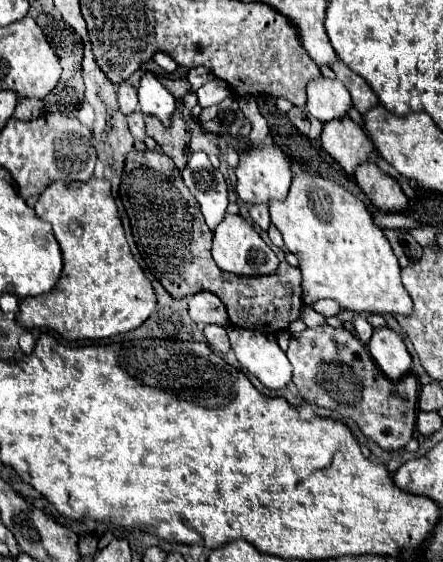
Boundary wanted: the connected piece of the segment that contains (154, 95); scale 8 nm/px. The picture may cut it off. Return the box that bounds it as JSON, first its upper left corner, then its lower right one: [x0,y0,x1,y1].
[139,72,175,128]

